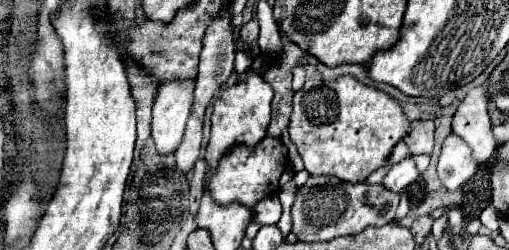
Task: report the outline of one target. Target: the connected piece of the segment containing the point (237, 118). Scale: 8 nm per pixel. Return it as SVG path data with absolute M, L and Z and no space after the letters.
M250 72L246 80L240 80L222 90L218 100L214 102L212 132L210 132L210 142L206 146L206 156L204 156L208 172L216 170L218 162L222 160L224 154L232 150L232 146L256 146L266 136L266 128L270 124L272 98L274 98L274 92L270 84L258 72Z

